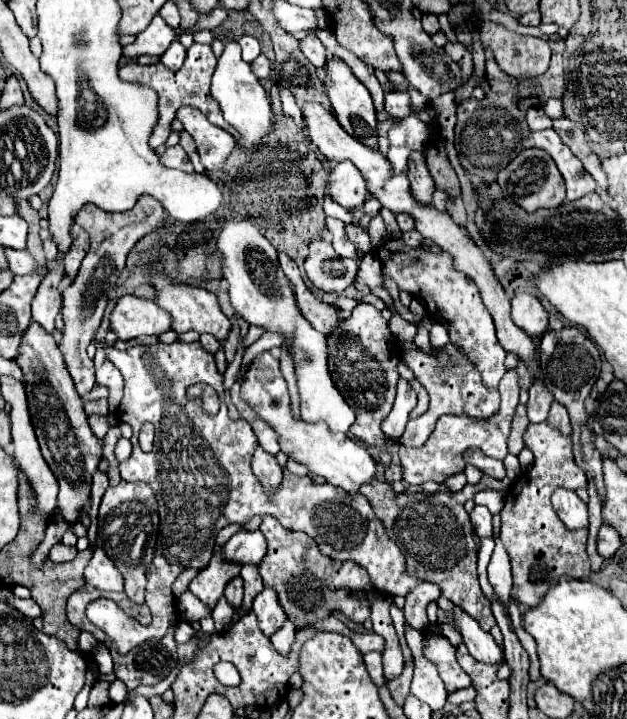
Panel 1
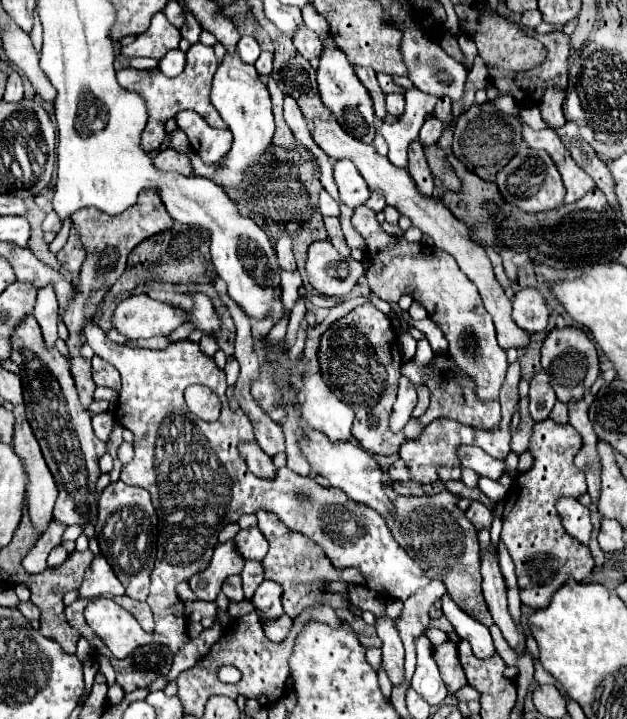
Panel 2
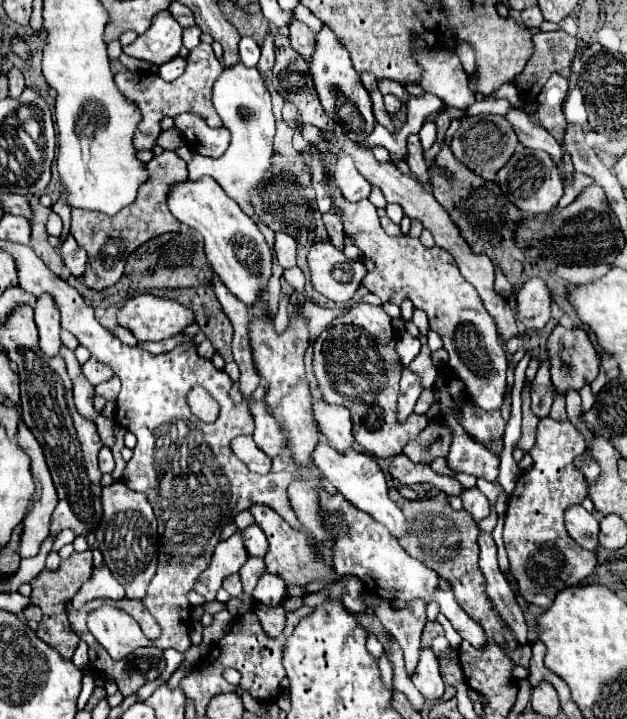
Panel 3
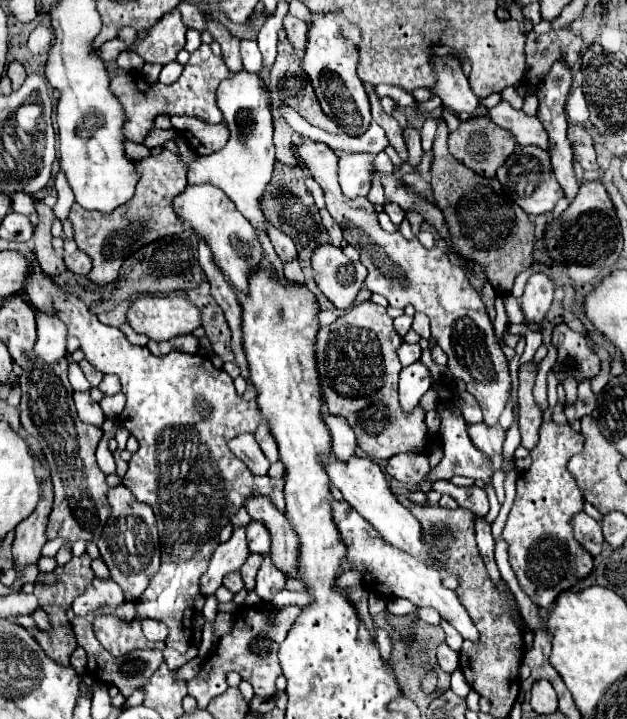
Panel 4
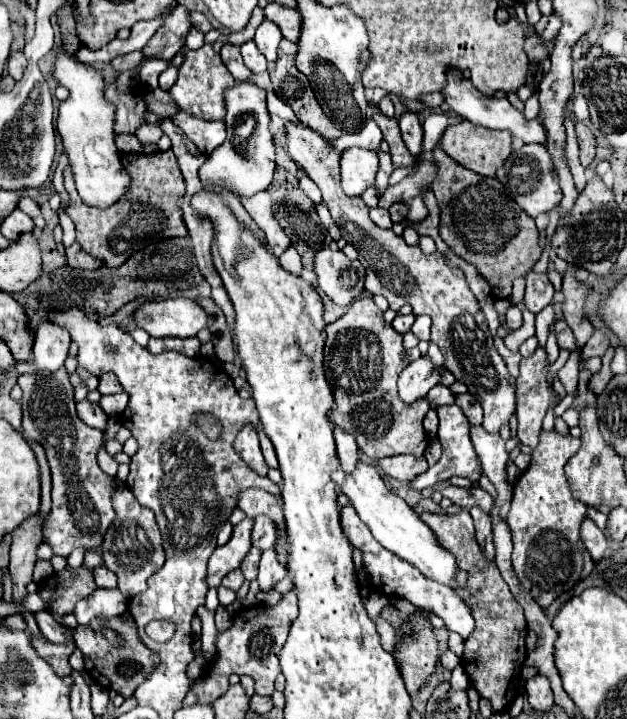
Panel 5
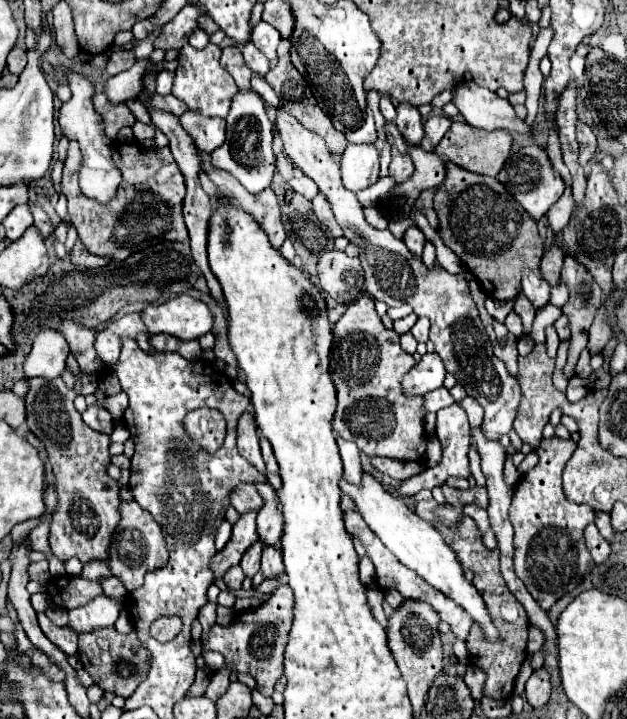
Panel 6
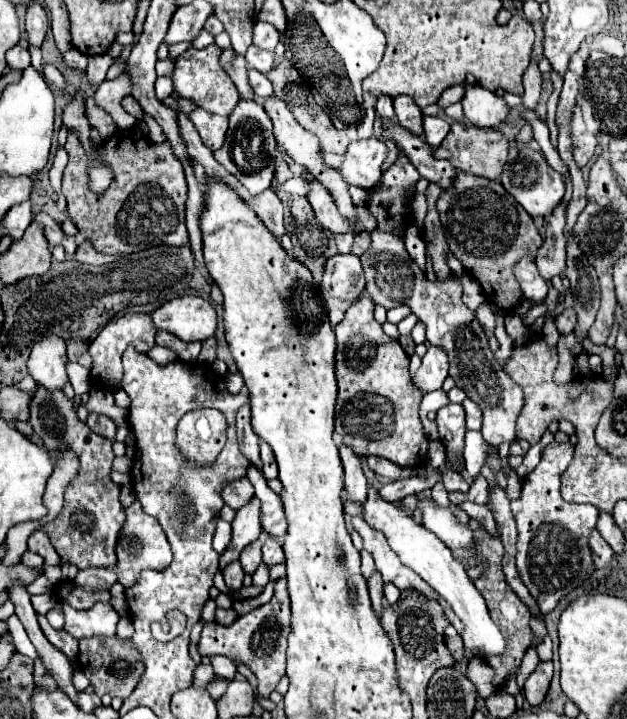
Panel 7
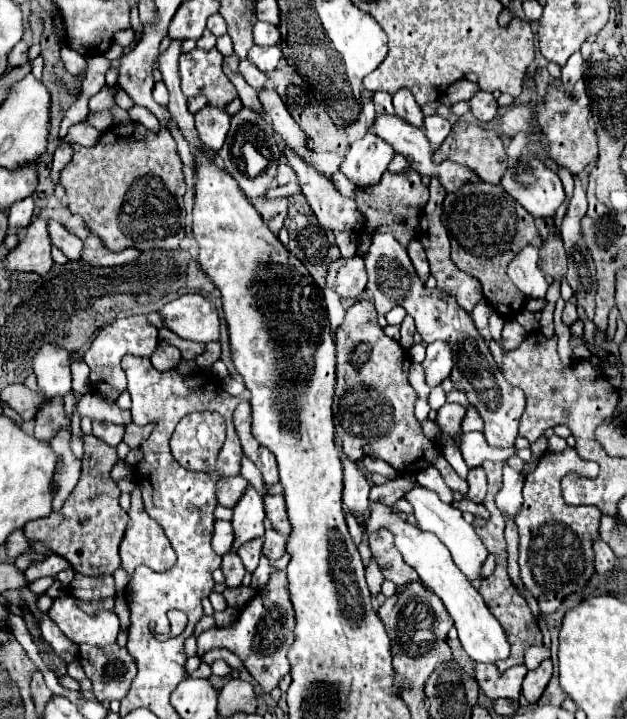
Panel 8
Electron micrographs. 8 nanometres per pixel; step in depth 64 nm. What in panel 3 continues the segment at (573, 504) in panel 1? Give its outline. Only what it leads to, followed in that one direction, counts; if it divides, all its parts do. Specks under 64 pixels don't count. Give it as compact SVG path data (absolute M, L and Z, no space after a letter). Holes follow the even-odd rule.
M572 506L566 512L566 528L568 534L586 550L596 552L598 548L598 534L600 534L600 526L596 516L588 514L582 506Z

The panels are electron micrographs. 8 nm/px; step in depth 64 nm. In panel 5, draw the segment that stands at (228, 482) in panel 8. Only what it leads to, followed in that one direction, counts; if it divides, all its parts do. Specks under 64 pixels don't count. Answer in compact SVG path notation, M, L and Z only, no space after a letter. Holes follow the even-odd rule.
M246 488L238 494L238 508L244 510L246 516L258 516L258 514L268 514L276 520L278 528L284 530L284 516L282 508L276 502L276 498L260 488Z

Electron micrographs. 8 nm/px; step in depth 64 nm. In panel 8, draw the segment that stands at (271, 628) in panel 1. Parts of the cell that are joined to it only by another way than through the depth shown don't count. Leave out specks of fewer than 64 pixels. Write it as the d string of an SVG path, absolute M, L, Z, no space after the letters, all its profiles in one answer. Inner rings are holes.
M268 528L264 534L264 550L262 552L270 560L278 560L286 552L286 542L288 542L288 538L284 534L280 534L274 528Z

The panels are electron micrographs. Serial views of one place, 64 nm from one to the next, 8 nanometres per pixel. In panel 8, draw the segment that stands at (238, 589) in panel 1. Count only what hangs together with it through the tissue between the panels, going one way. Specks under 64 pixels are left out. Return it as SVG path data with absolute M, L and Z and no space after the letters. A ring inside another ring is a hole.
M228 552L224 556L222 572L224 572L224 578L226 578L228 586L234 588L234 586L242 584L242 578L244 578L246 570L244 570L244 564L242 564L242 560L240 560L240 556L236 552Z

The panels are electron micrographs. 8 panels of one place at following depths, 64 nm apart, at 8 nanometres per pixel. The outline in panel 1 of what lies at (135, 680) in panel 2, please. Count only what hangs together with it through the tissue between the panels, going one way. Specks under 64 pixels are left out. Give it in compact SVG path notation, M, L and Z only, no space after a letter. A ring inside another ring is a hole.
M168 634L162 640L148 640L142 646L134 648L126 656L116 654L110 648L114 660L116 678L126 684L128 690L134 690L140 684L158 684L176 664L176 642Z

